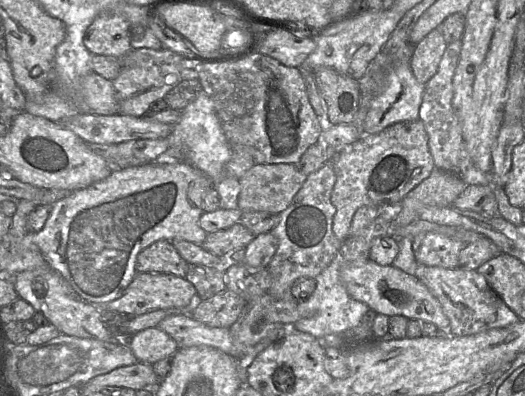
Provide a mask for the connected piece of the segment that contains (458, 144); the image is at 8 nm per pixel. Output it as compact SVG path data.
M461 40L447 45L435 75L425 84L422 103L419 108L419 120L424 124L428 135L428 147L437 169L458 175L468 186L491 186L491 172L482 172L476 168L466 150L461 126L452 106L453 76L462 48Z

